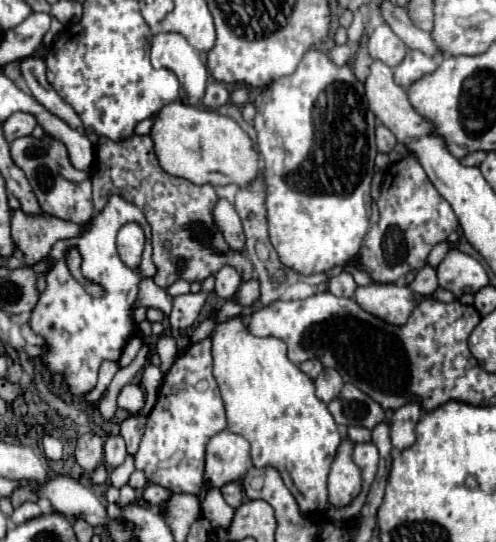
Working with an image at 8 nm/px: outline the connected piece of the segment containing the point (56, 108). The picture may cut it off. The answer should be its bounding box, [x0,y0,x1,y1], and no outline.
[20,56,80,128]

